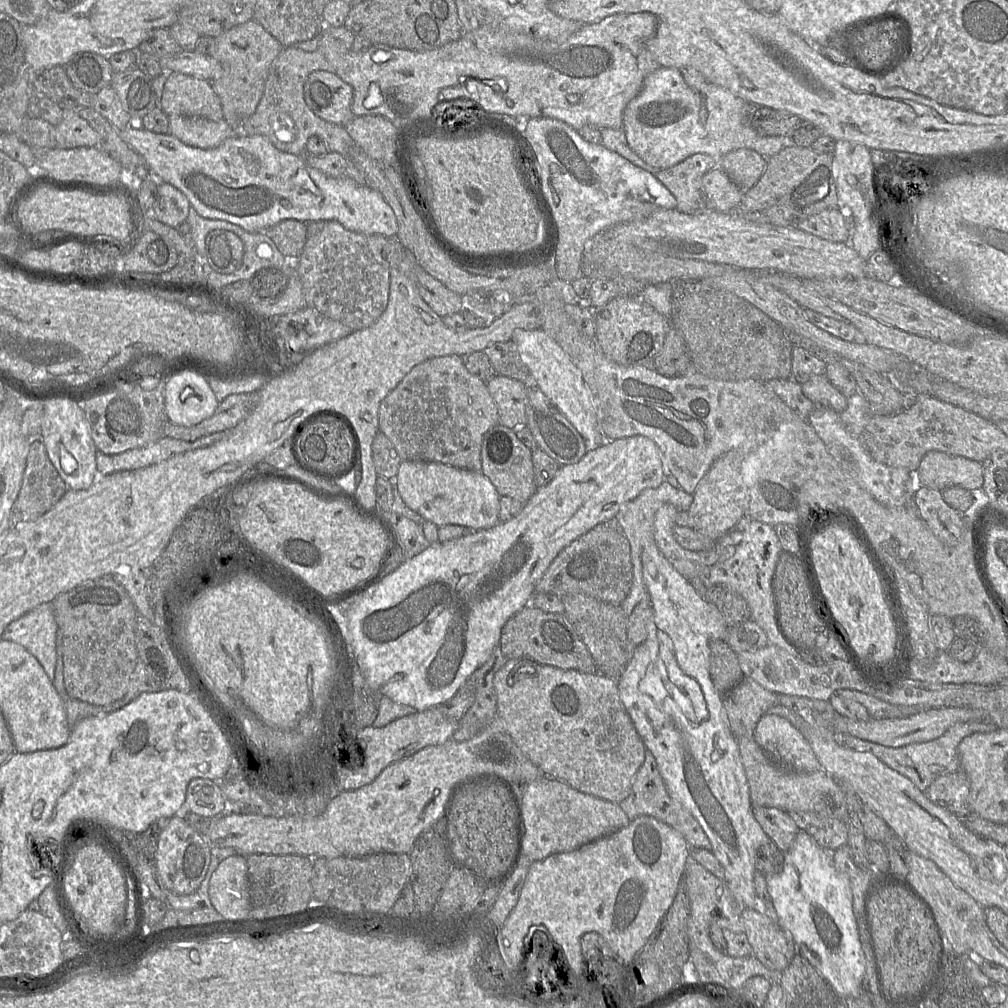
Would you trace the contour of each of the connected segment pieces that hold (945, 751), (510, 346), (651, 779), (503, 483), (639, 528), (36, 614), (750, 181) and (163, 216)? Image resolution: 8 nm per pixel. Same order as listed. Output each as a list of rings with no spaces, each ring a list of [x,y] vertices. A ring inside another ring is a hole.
[[[984,720],[957,723],[937,739],[898,748],[886,747],[838,732],[834,732],[834,740],[842,747],[871,753],[889,768],[908,778],[920,791],[924,792],[936,778],[951,774],[960,768],[958,746],[964,738],[977,732],[987,733],[997,729],[995,724]]]
[[[498,342],[485,348],[484,353],[489,358],[495,371],[526,384],[535,386],[527,366],[522,362],[514,342]]]
[[[646,750],[643,764],[633,778],[630,794],[619,803],[619,806],[630,821],[640,816],[654,817],[680,833],[691,848],[711,850],[710,841],[698,821],[680,802],[669,795],[659,773],[656,760],[648,750]]]
[[[498,423],[489,429],[481,446],[481,472],[489,478],[500,496],[526,503],[538,489],[535,484],[532,450],[517,437],[515,431]]]
[[[665,480],[657,488],[645,489],[636,498],[622,505],[615,516],[620,524],[624,535],[630,545],[630,555],[632,564],[632,585],[626,599],[619,606],[626,617],[630,616],[634,608],[640,603],[642,598],[646,596],[646,588],[643,582],[643,570],[641,562],[641,554],[644,538],[653,537],[654,519],[657,510],[664,504],[674,505],[678,511],[688,511],[693,501],[693,494],[686,493],[682,489],[677,489],[667,483]]]
[[[42,603],[12,621],[5,628],[1,638],[15,642],[29,651],[53,682],[57,631],[52,604]]]
[[[740,148],[725,154],[719,166],[743,190],[756,185],[767,167],[767,158],[758,152]]]
[[[160,182],[158,197],[150,215],[158,221],[176,228],[186,221],[191,207],[187,197],[179,189],[167,182]]]

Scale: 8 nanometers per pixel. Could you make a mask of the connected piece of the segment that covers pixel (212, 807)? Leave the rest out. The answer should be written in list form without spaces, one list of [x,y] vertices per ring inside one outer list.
[[[192,779],[187,786],[185,801],[191,812],[203,817],[220,817],[225,810],[224,794],[211,779]]]

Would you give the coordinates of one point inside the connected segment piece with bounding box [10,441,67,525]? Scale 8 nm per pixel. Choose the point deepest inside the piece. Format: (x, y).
(42, 487)

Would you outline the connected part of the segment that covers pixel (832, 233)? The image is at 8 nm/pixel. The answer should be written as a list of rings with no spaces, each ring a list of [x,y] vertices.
[[[826,209],[811,215],[798,224],[798,229],[835,243],[845,243],[848,230],[838,209]]]

